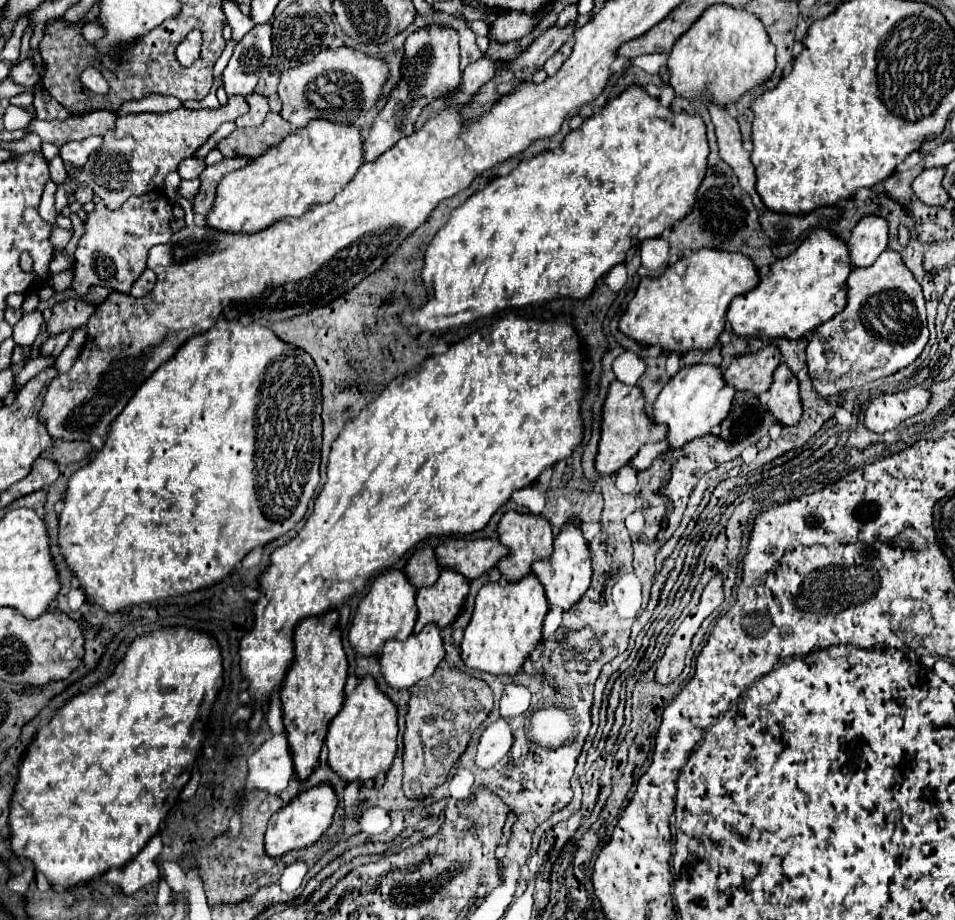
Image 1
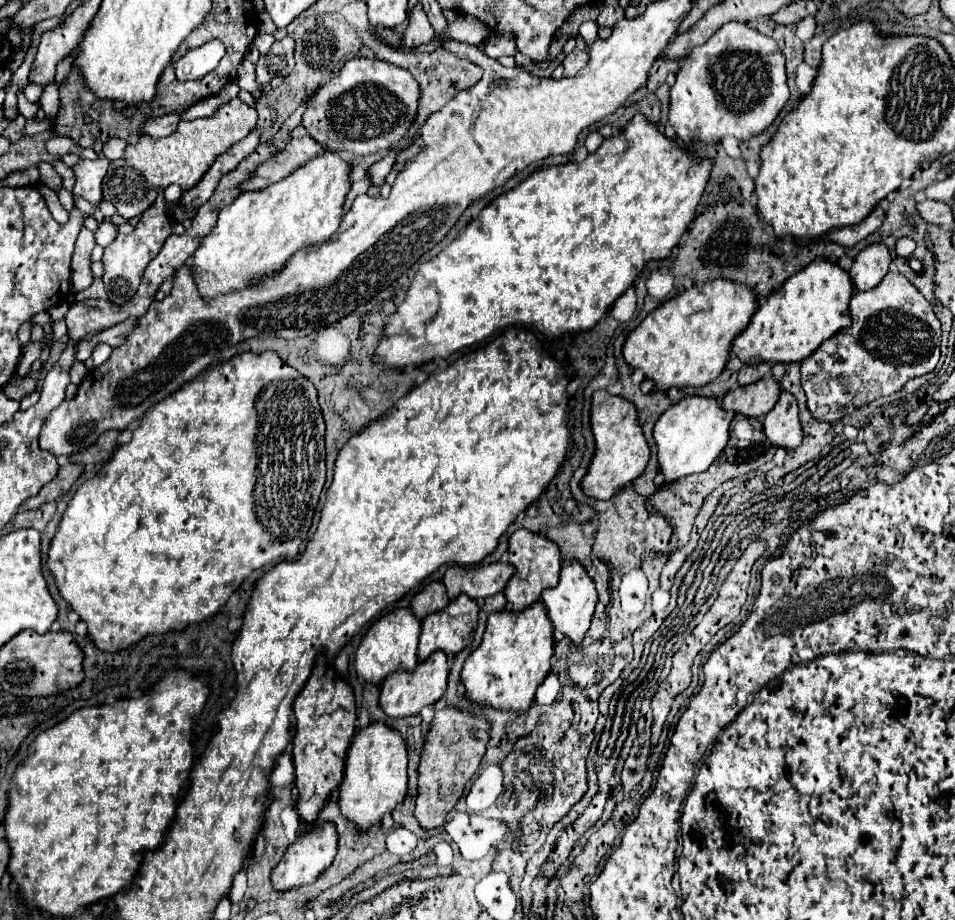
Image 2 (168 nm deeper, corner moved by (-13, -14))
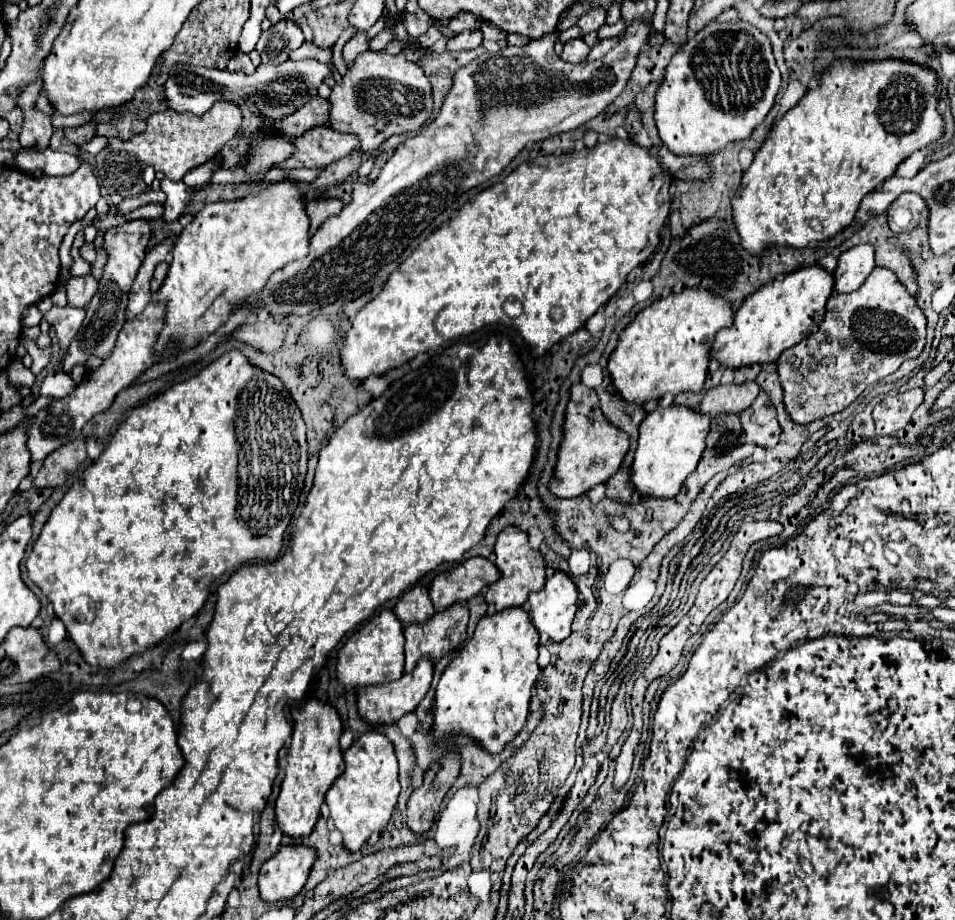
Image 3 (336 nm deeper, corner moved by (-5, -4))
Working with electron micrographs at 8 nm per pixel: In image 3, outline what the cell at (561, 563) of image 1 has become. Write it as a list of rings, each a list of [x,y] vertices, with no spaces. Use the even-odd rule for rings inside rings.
[[[556,570],[540,592],[530,594],[530,616],[540,632],[546,632],[554,642],[562,642],[570,636],[570,626],[576,614],[578,588],[572,578]]]

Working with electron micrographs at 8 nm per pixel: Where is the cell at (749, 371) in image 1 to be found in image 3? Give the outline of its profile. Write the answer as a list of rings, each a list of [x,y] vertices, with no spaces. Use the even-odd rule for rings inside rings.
[[[756,382],[714,386],[706,392],[700,402],[700,412],[718,416],[718,414],[740,414],[744,412],[758,396],[760,386]]]

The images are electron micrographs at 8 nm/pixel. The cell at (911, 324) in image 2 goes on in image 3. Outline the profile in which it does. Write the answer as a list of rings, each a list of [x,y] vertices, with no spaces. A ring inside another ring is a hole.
[[[874,268],[866,282],[850,294],[832,294],[826,304],[826,318],[816,334],[802,340],[794,350],[782,352],[778,358],[778,374],[784,388],[784,404],[790,418],[808,424],[822,416],[830,416],[848,408],[868,386],[884,380],[900,368],[902,362],[918,358],[926,344],[926,316],[916,298],[904,290],[902,282],[888,268]]]

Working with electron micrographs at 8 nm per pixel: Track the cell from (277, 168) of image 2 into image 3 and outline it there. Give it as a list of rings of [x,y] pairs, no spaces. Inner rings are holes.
[[[314,126],[292,142],[294,154],[278,164],[278,168],[322,168],[348,156],[358,146],[358,138],[338,134],[328,126]]]

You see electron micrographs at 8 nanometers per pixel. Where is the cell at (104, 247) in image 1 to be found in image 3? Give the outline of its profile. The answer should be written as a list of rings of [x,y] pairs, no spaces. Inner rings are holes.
[[[146,218],[142,220],[134,220],[128,222],[124,226],[118,228],[110,228],[104,234],[104,250],[108,254],[108,262],[102,270],[102,278],[98,280],[98,292],[94,294],[92,302],[86,306],[86,318],[78,330],[78,334],[74,336],[66,356],[64,356],[64,364],[62,368],[66,372],[70,372],[76,364],[86,364],[86,360],[90,356],[98,356],[98,358],[106,358],[110,354],[110,350],[114,348],[116,336],[124,324],[124,310],[126,310],[126,302],[128,302],[128,292],[130,286],[146,258],[146,248],[148,248],[148,240],[150,240],[150,222]]]

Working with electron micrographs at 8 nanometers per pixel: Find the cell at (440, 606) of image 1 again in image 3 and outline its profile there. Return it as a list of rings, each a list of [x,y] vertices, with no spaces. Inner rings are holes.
[[[452,604],[444,612],[436,612],[424,624],[408,624],[404,628],[404,636],[406,636],[406,672],[410,672],[420,658],[440,660],[444,654],[462,648],[462,644],[466,642],[468,618],[470,618],[470,612],[464,604]]]

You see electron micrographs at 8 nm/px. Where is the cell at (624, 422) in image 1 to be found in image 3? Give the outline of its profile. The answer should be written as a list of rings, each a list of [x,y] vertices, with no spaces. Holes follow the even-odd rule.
[[[574,384],[570,388],[570,402],[566,408],[564,442],[560,444],[558,464],[550,490],[560,498],[586,494],[590,488],[594,488],[600,482],[606,482],[610,476],[618,472],[628,450],[630,450],[630,436],[624,430],[610,424],[608,418],[604,418],[598,394],[584,384]]]

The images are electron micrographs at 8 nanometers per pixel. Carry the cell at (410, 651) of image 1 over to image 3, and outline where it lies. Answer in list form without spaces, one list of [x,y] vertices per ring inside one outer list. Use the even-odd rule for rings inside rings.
[[[420,658],[418,664],[410,674],[404,674],[402,678],[394,682],[386,682],[382,686],[362,686],[358,690],[358,712],[364,720],[370,724],[390,724],[400,720],[406,712],[412,712],[422,698],[426,696],[430,684],[432,684],[432,674],[434,674],[434,664],[430,658]]]

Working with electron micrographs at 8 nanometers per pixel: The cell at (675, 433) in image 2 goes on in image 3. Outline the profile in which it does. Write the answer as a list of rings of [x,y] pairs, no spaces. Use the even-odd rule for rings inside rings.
[[[668,406],[656,408],[640,424],[638,450],[632,462],[630,480],[642,496],[672,498],[682,488],[682,482],[690,472],[696,470],[698,460],[706,448],[706,436],[710,434],[712,416],[700,414],[688,406]]]

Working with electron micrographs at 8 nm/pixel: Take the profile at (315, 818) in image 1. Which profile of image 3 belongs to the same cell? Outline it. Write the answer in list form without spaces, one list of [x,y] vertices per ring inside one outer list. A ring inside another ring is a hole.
[[[306,844],[280,846],[280,850],[264,862],[258,874],[260,896],[266,902],[288,900],[298,894],[308,880],[310,868],[318,858],[316,848]]]

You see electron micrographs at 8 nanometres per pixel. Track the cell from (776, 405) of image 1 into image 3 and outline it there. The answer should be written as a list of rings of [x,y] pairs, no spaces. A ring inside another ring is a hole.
[[[760,392],[754,404],[740,414],[740,422],[746,440],[764,448],[774,448],[778,444],[782,428],[778,424],[776,408],[766,392]]]

